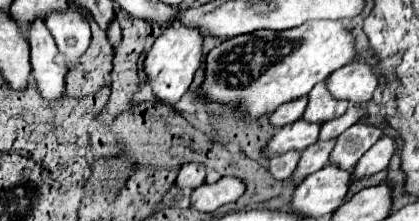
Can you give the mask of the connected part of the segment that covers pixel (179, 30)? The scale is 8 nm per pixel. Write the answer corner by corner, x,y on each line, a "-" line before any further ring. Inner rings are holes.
175,22
163,30
163,34
155,40
155,44
145,60
145,72
147,72
155,98
159,98
165,104
175,104
187,92
187,88
191,86
193,76
199,70
201,60
203,60
201,44
203,44
203,34
193,26

